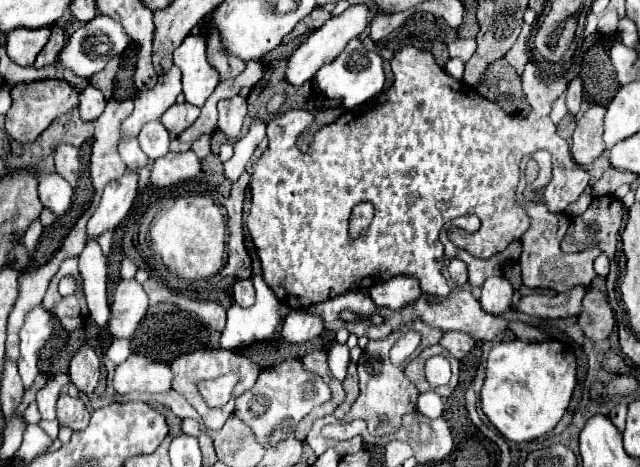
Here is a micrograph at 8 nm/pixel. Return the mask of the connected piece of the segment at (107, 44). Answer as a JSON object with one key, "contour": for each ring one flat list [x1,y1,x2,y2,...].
{"contour":[[95,17,93,21,81,25,67,41,67,45,61,49,61,53,57,55,55,65,61,69,71,71,73,75,77,75,79,79,91,79,93,75,97,75,99,71,103,71,105,63,109,61,109,57,123,53,129,45,129,35,123,31,123,27,119,23,115,23,111,17]]}

